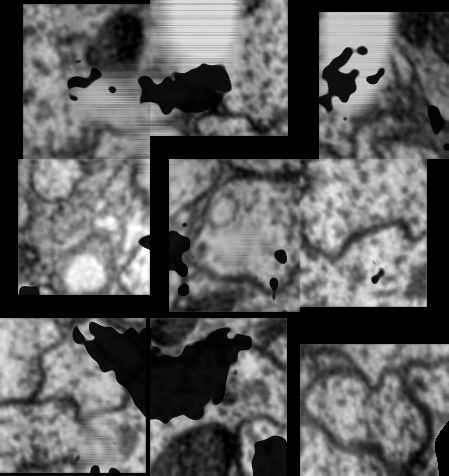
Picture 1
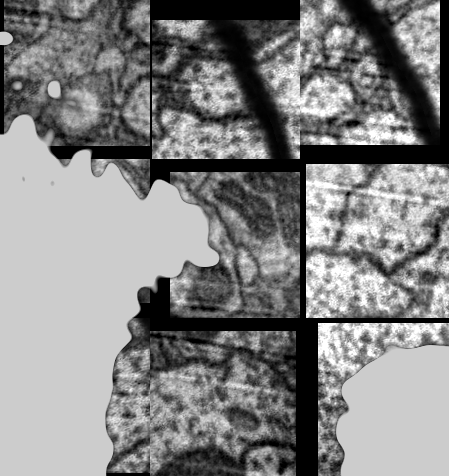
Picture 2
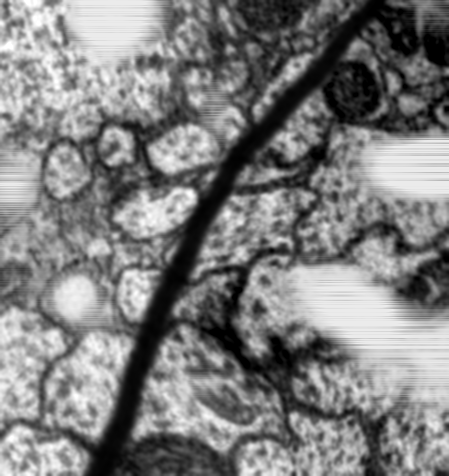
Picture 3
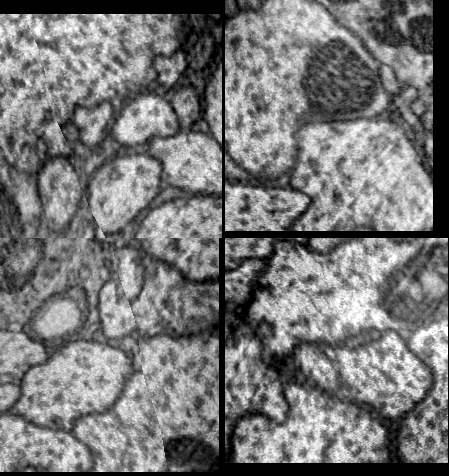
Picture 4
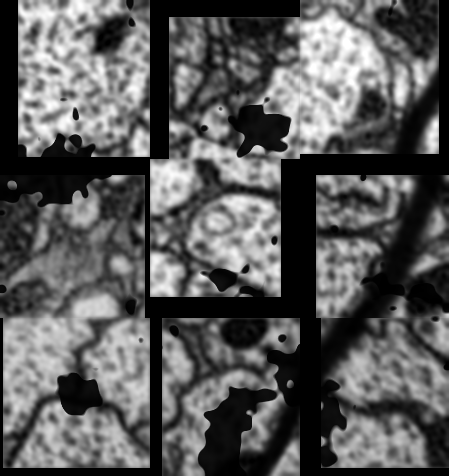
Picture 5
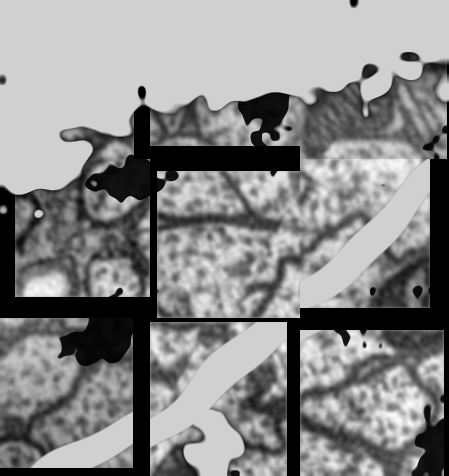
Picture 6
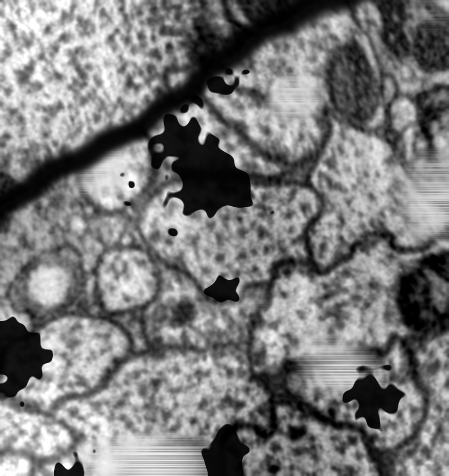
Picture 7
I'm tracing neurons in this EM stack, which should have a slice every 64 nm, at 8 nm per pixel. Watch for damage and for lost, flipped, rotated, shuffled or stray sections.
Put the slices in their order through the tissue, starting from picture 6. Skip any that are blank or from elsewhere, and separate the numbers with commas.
6, 4, 7, 3, 2, 5, 1

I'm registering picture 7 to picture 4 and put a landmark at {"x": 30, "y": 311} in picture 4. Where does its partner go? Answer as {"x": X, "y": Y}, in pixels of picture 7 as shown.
{"x": 13, "y": 273}

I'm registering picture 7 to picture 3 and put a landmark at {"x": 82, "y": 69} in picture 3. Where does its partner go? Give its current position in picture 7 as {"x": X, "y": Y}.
{"x": 80, "y": 91}

